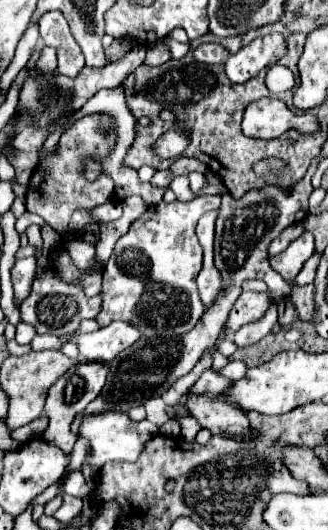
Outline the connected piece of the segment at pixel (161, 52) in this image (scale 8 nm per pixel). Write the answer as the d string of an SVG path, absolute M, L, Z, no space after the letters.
M156 43L156 45L150 45L150 47L148 47L148 55L146 55L146 61L144 61L144 63L148 63L148 65L162 65L162 63L166 63L168 59L172 59L168 45Z

